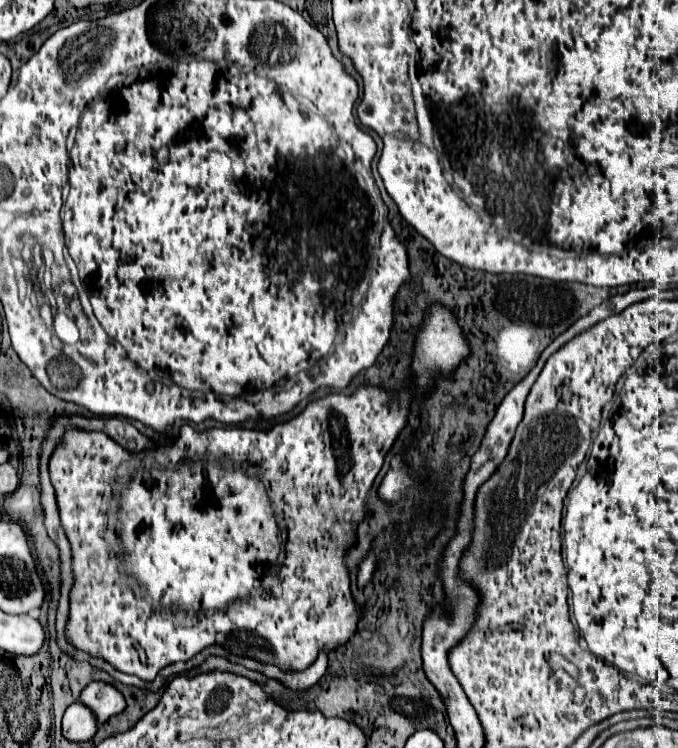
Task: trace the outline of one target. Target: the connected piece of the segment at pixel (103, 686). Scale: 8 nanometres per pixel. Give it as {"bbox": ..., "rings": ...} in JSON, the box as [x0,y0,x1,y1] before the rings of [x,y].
{"bbox":[79,682,125,722],"rings":[[[91,682],[79,698],[85,706],[93,710],[99,722],[105,722],[109,716],[115,716],[125,710],[125,696],[107,682]]]}

